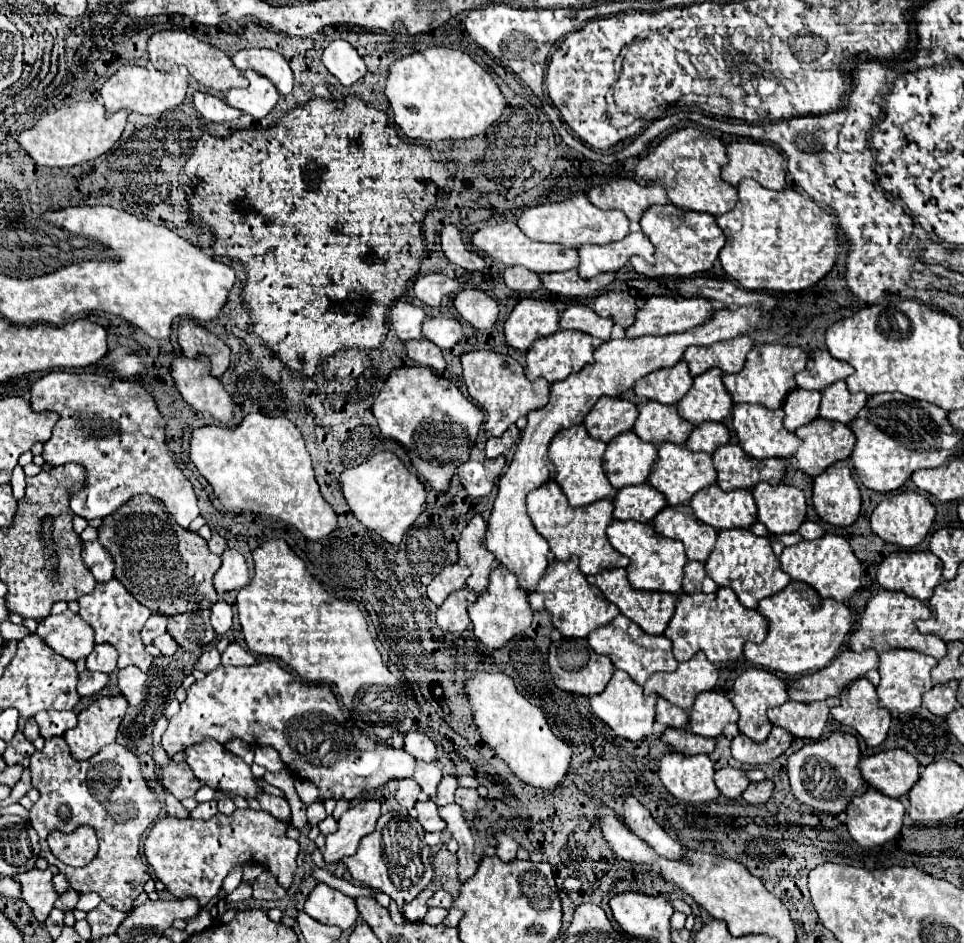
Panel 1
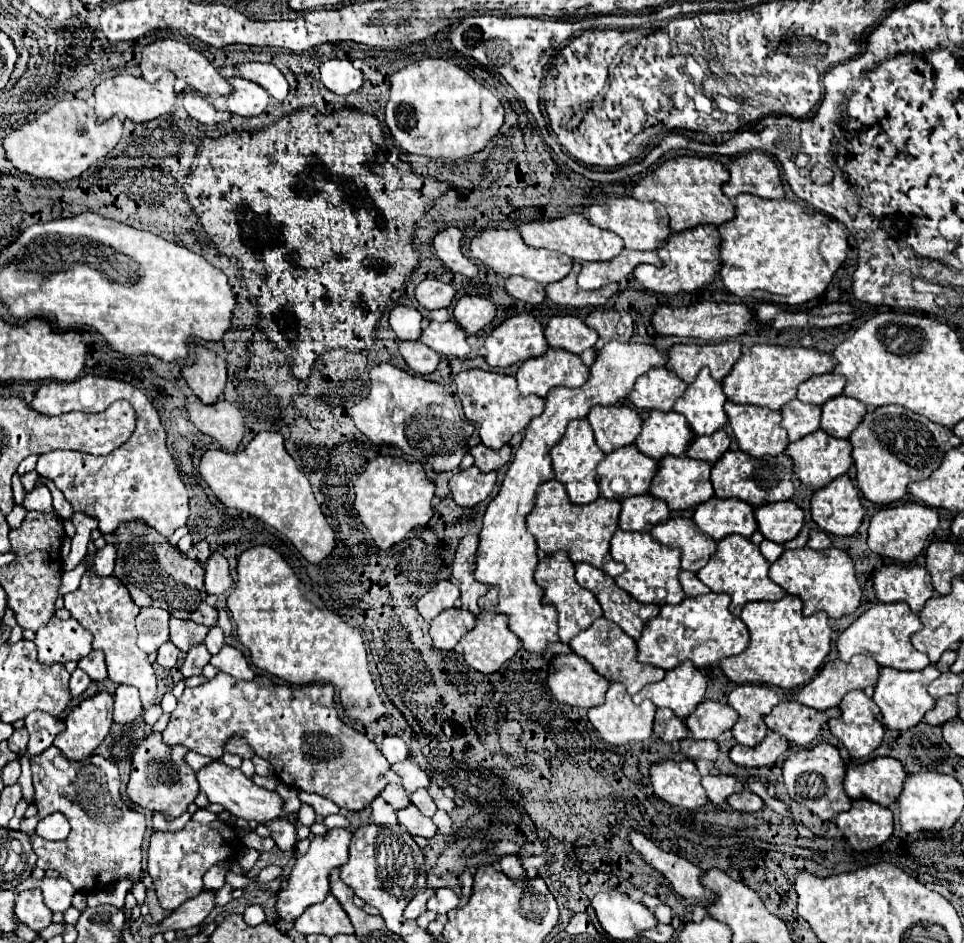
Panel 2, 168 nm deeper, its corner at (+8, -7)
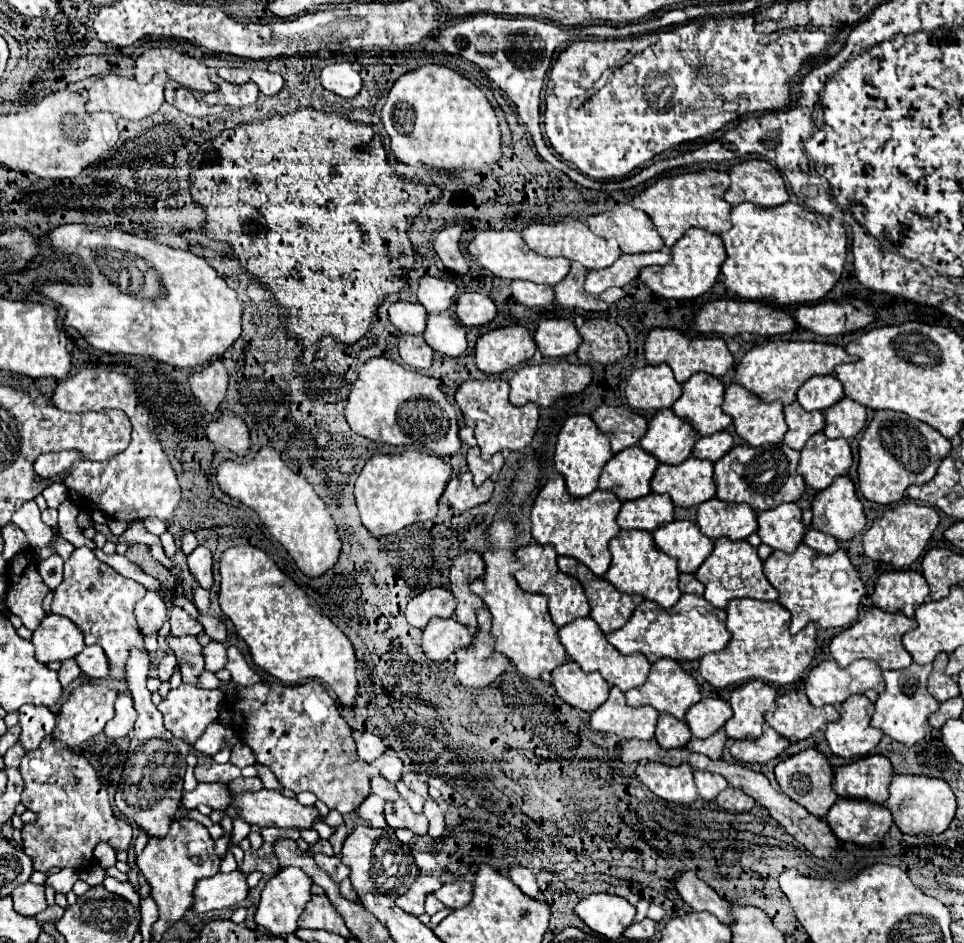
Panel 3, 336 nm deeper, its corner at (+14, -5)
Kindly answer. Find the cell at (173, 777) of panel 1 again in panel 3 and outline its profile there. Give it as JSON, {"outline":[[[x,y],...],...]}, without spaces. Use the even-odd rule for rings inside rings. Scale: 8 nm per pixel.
{"outline":[[[132,648],[130,658],[126,662],[128,670],[128,688],[134,698],[134,708],[138,712],[138,720],[134,724],[134,732],[130,738],[128,762],[122,770],[122,778],[116,790],[116,808],[120,814],[138,824],[146,836],[164,838],[172,820],[176,818],[178,804],[182,798],[182,782],[186,772],[186,756],[192,754],[192,746],[184,740],[174,738],[162,724],[162,714],[150,700],[150,690],[146,688],[150,658],[146,648]]]}

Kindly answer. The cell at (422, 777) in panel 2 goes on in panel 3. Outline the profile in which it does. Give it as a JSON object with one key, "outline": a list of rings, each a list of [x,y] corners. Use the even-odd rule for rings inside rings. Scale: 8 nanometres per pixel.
{"outline":[[[384,752],[380,758],[372,760],[370,764],[376,766],[376,768],[380,770],[380,774],[382,774],[388,782],[392,782],[392,784],[398,784],[398,782],[400,782],[404,764],[402,764],[402,760],[400,760],[394,752]]]}

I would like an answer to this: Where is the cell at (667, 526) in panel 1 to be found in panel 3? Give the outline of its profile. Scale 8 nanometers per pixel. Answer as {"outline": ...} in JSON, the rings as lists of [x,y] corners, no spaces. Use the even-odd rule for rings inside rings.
{"outline":[[[674,520],[654,532],[654,542],[662,552],[678,560],[680,572],[696,572],[708,558],[714,544],[708,540],[694,522]]]}

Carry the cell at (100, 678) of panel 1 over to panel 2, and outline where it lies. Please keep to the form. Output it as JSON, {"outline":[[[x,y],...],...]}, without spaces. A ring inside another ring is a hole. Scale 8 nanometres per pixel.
{"outline":[[[76,668],[72,672],[72,678],[70,678],[70,694],[72,696],[80,696],[88,686],[90,686],[90,676],[86,672],[82,672],[80,668]]]}

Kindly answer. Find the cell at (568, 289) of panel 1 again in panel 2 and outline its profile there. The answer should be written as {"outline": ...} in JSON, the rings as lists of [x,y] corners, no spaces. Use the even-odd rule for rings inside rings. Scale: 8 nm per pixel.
{"outline":[[[574,262],[570,276],[546,286],[546,296],[554,304],[562,304],[562,306],[602,306],[618,290],[618,284],[606,284],[606,288],[584,292],[576,284],[578,274],[580,274],[580,262]]]}

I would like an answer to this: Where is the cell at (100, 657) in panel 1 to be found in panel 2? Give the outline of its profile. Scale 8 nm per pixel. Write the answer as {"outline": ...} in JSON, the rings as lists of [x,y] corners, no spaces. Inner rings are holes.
{"outline":[[[92,650],[88,656],[84,656],[80,662],[78,662],[78,668],[84,670],[92,680],[106,680],[106,664],[104,664],[104,656],[102,652],[98,650]]]}

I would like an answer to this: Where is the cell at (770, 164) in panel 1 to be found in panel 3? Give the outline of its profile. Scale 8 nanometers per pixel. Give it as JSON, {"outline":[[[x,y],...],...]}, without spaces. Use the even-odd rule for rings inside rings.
{"outline":[[[744,160],[730,170],[730,188],[724,200],[732,206],[740,202],[752,202],[756,206],[772,208],[790,200],[786,184],[778,170],[766,160]]]}

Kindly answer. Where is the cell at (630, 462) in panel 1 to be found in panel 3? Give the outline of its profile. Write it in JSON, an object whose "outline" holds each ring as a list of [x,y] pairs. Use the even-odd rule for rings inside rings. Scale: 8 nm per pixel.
{"outline":[[[640,446],[626,448],[612,456],[600,476],[600,488],[614,492],[622,502],[650,494],[650,480],[656,472],[658,458]]]}

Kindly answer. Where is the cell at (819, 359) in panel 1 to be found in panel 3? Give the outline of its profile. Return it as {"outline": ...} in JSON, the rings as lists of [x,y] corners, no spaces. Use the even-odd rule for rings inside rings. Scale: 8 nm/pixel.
{"outline":[[[812,376],[798,390],[798,402],[804,410],[826,410],[844,398],[840,380],[832,376]]]}

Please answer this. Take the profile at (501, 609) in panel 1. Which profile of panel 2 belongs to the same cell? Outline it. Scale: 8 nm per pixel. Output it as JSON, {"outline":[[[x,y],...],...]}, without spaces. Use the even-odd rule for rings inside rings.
{"outline":[[[488,588],[486,596],[482,596],[482,600],[480,600],[480,614],[476,618],[474,628],[470,632],[466,632],[462,638],[464,662],[482,674],[500,670],[500,666],[506,660],[510,660],[516,654],[516,650],[520,648],[520,640],[518,640],[518,636],[514,636],[514,632],[510,632],[510,628],[506,624],[506,616],[498,614],[496,600],[498,600],[498,588]]]}

